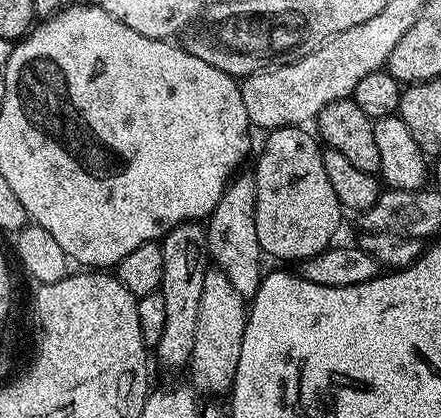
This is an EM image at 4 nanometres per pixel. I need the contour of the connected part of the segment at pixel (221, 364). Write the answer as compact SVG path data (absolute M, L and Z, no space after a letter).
M217 269L207 270L204 290L200 292L200 317L196 317L196 338L192 340L188 364L188 372L194 378L192 386L195 392L206 397L218 397L214 395L225 396L233 387L236 365L240 365L240 345L244 345L247 314L247 300L236 293L232 281L228 281L224 272Z

